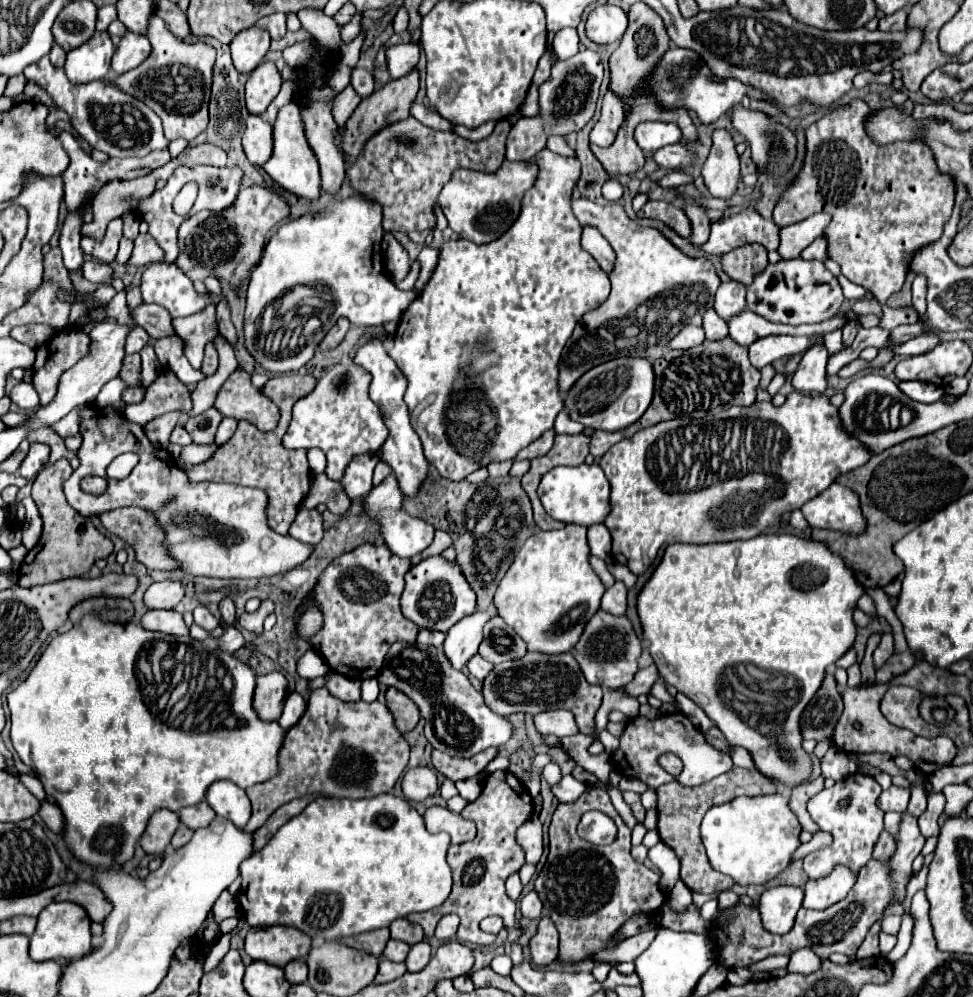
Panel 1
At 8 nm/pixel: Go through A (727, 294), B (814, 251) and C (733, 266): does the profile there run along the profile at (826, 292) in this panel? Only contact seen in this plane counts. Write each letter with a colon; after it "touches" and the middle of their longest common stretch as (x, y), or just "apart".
A: touches (744, 297)
B: touches (812, 259)
C: touches (756, 272)

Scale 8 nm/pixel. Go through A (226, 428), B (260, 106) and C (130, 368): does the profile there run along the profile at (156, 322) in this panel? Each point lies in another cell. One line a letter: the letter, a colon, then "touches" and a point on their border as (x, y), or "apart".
A: apart
B: apart
C: apart

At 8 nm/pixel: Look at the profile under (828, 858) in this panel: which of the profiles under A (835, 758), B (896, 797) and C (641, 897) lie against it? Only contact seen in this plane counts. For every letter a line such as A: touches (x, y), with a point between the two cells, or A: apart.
A: touches (848, 775)
B: touches (878, 804)
C: apart

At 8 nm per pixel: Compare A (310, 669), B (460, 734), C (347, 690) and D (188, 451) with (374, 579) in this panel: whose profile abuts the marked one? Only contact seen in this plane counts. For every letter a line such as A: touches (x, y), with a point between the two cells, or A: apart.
A: touches (321, 657)
B: touches (389, 648)
C: touches (345, 675)
D: apart

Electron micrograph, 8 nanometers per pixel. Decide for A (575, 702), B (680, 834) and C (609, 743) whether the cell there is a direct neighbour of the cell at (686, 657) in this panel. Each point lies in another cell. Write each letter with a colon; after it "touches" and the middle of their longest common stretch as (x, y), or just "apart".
A: apart
B: touches (764, 777)
C: apart

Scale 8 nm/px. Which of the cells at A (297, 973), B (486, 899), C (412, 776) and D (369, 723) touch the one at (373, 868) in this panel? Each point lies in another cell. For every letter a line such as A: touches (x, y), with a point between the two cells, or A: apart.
A: apart
B: touches (450, 889)
C: touches (408, 799)
D: touches (352, 799)

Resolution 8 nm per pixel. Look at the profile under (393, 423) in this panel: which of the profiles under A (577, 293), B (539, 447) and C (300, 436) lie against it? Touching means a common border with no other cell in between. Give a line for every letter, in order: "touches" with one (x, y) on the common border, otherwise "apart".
A: touches (406, 403)
B: apart
C: touches (373, 400)

